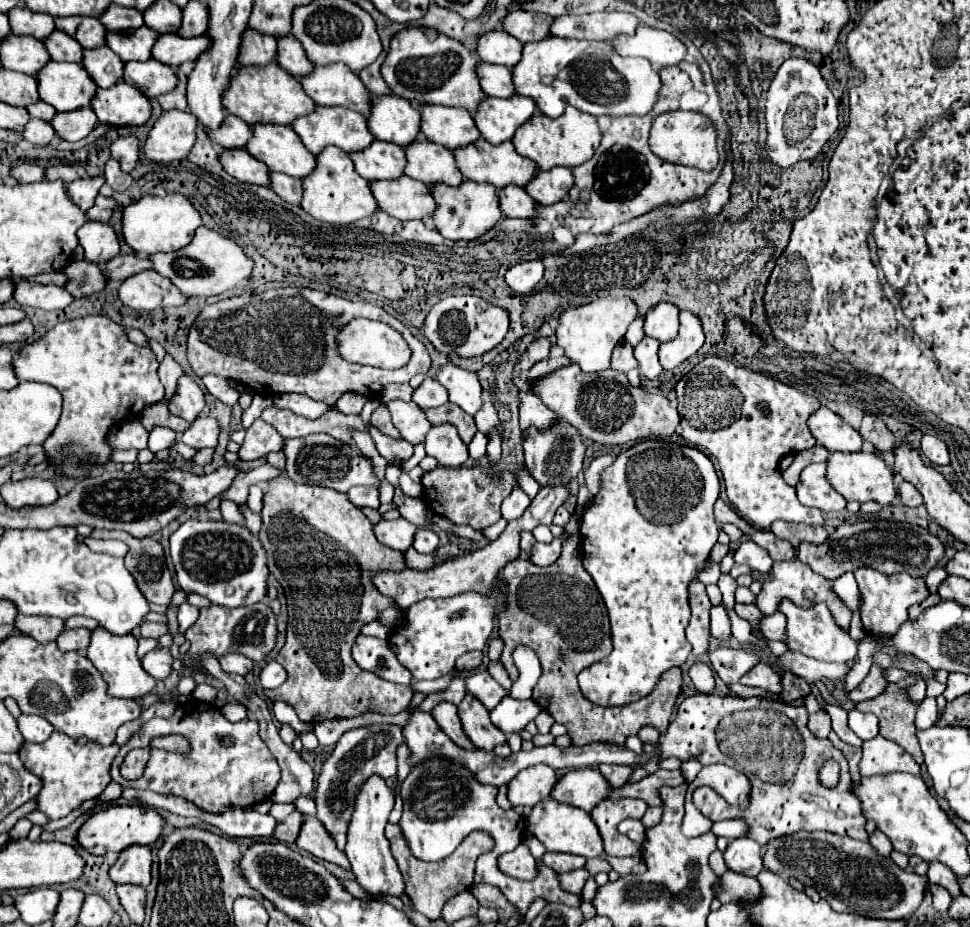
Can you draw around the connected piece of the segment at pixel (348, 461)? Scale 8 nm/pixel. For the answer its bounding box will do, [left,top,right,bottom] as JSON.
[283,433,381,493]

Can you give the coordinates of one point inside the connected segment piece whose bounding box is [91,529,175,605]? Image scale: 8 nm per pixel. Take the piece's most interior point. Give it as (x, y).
(145, 560)

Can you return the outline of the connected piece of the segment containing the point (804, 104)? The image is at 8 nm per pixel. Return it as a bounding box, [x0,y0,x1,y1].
[765,57,839,169]

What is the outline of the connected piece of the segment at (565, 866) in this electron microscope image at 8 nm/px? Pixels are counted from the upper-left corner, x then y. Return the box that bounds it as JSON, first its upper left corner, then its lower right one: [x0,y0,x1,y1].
[541,853,585,873]

